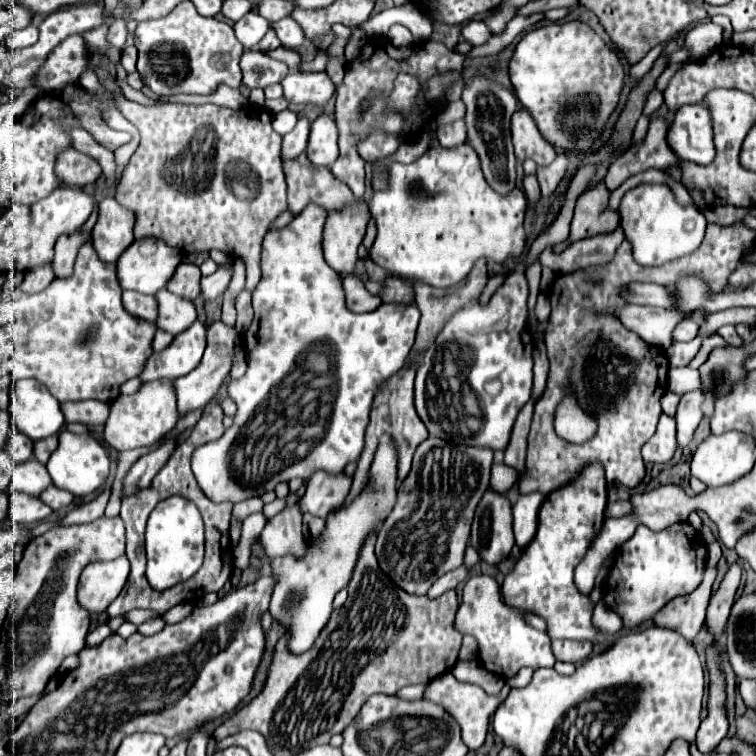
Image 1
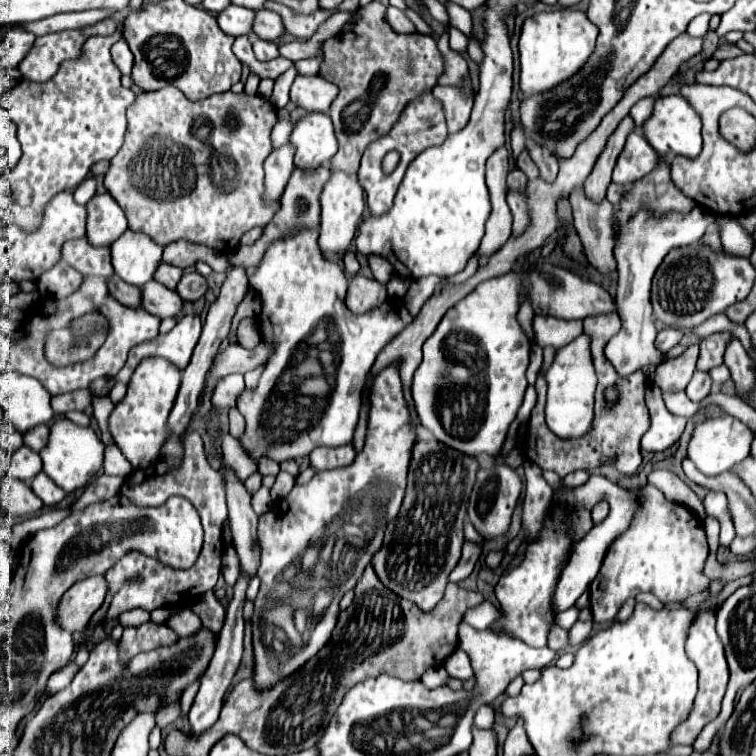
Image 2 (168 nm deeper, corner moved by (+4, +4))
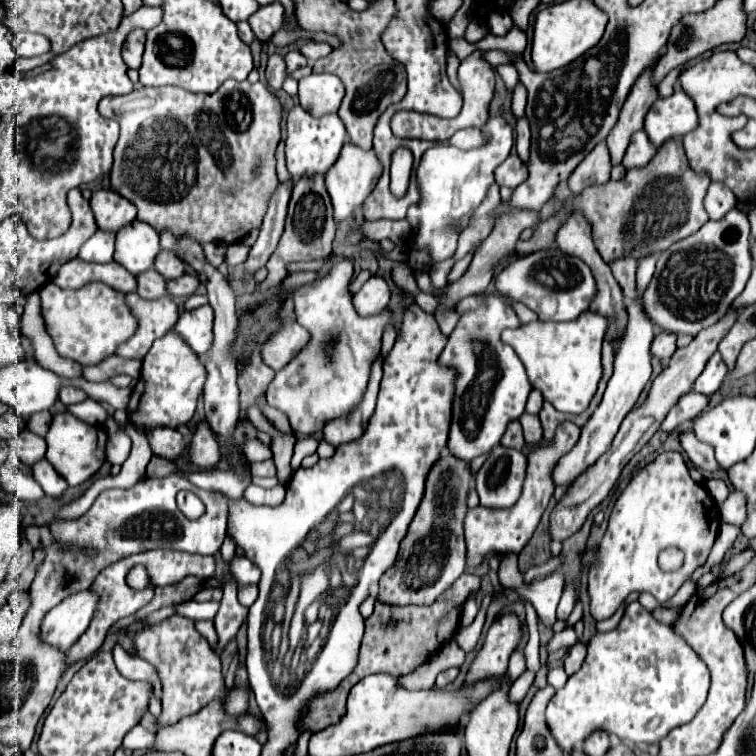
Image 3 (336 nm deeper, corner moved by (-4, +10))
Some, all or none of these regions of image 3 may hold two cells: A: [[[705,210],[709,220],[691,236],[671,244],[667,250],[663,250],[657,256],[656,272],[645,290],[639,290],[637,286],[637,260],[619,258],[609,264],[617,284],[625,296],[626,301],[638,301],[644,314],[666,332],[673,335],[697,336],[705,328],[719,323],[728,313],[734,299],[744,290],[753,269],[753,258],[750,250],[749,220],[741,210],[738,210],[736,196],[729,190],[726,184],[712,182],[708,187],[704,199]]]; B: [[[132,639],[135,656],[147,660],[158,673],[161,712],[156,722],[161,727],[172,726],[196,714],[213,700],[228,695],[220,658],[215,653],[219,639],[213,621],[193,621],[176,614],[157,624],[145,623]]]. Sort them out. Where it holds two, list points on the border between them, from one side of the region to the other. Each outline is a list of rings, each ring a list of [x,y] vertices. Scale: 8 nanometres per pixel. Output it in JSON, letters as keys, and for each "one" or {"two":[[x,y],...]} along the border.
{"A":{"two":[[736,207],[719,219],[709,219]]},"B":{"two":[[195,621],[195,629],[214,649]]}}

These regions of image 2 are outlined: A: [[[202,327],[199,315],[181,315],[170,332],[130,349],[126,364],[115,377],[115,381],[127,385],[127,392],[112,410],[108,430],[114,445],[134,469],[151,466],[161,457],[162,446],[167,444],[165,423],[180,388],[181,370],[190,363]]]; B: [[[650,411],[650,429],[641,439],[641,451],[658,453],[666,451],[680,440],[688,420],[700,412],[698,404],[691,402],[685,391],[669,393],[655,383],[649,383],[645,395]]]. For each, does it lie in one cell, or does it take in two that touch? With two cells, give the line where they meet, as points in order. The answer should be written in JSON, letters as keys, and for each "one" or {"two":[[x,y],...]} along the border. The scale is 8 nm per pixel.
{"A":{"two":[[180,370],[163,357],[150,356],[145,358],[133,370],[127,384]]},"B":{"two":[[663,391],[661,397],[665,407],[670,412],[682,415],[688,419]]}}

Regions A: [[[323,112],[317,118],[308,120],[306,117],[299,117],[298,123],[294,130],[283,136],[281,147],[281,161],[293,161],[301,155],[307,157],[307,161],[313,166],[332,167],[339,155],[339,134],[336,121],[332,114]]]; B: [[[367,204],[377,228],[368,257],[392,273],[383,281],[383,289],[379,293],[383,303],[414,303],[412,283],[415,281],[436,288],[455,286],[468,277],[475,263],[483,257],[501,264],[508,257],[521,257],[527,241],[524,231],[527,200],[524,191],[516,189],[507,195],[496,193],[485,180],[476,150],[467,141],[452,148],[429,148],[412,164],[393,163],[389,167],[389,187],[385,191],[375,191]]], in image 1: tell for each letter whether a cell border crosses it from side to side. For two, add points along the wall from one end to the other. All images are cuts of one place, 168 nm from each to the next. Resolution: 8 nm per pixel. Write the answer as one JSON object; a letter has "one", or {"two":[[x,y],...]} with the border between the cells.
{"A":{"two":[[311,120],[307,137],[304,153]]},"B":"one"}

